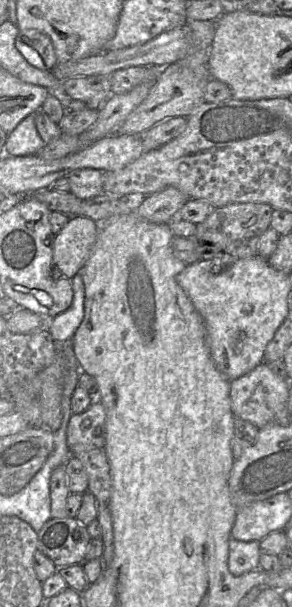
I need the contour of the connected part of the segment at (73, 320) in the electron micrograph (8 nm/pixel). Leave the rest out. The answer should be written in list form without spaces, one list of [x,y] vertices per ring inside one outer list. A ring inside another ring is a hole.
[[[81,271],[72,278],[72,288],[74,296],[71,306],[47,322],[47,330],[50,332],[56,343],[71,342],[76,330],[84,318],[85,287]]]

